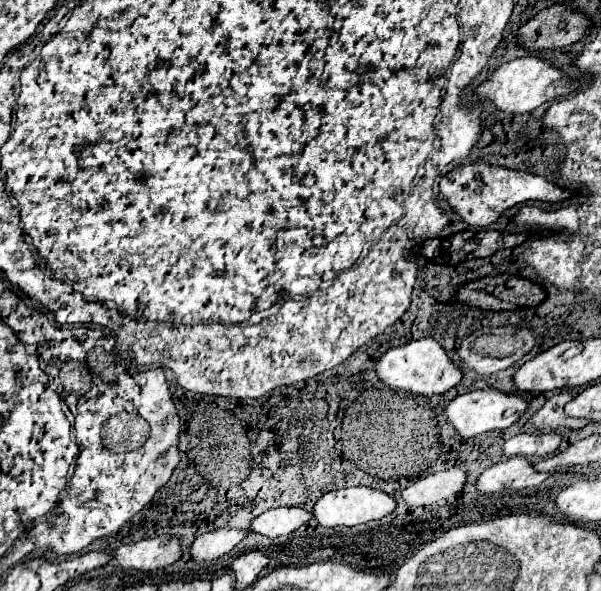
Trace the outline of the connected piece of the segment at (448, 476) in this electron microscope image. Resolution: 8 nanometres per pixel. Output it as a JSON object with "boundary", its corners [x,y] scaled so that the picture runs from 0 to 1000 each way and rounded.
{"boundary":[[[747,792],[740,799],[727,799],[687,816],[681,826],[667,832],[667,843],[681,856],[724,853],[730,846],[747,843],[750,836],[760,836],[770,826],[774,812],[777,812],[777,802],[770,795]]]}

